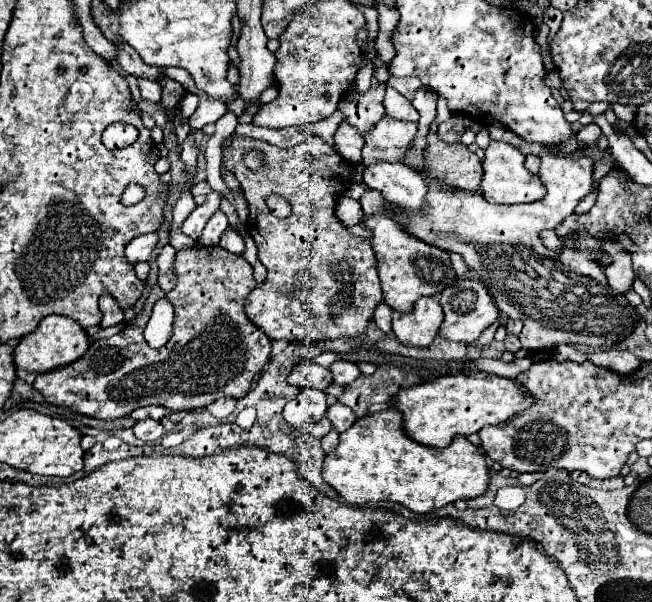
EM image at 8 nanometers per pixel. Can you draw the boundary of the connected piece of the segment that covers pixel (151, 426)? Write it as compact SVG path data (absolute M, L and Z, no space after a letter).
M143 419L143 421L139 421L139 423L133 425L133 433L141 441L147 441L149 443L149 441L157 441L165 433L165 429L163 429L163 425L159 421Z

